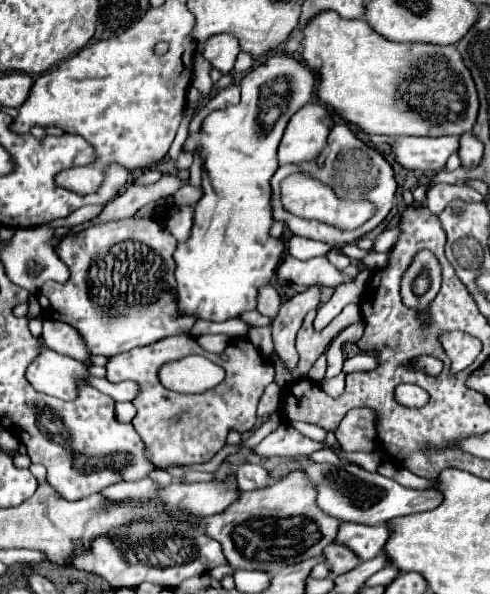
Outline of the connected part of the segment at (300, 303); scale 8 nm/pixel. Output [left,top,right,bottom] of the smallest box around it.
[271,287,319,372]

